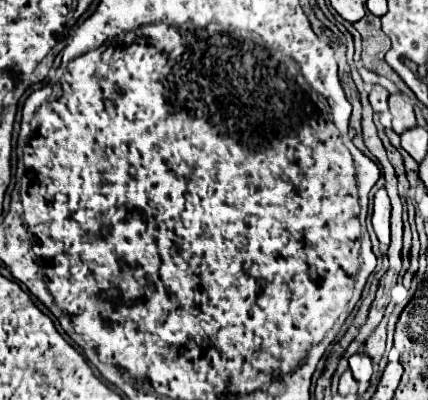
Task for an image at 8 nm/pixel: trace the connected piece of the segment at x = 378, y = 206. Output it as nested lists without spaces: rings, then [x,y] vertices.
[[[380,188],[374,194],[372,226],[374,226],[374,232],[380,240],[380,244],[386,248],[390,244],[390,198],[386,194],[386,188]]]

